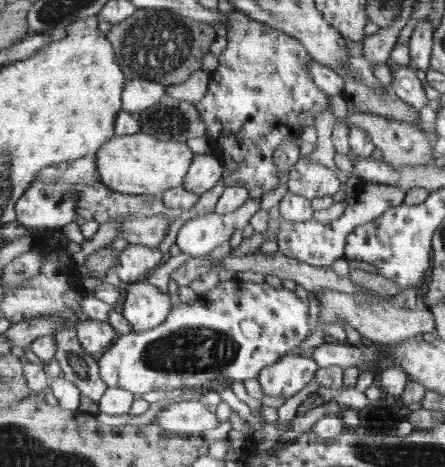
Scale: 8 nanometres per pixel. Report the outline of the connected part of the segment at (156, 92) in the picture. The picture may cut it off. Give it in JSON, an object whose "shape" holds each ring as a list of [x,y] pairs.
{"shape":[[[128,80],[123,93],[123,111],[141,114],[161,103],[166,95],[168,89],[164,84],[150,80]]]}

